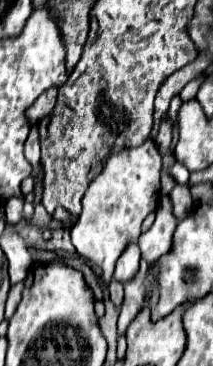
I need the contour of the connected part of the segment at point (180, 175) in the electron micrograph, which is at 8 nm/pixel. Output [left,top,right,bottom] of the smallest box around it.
[170,163,190,183]

